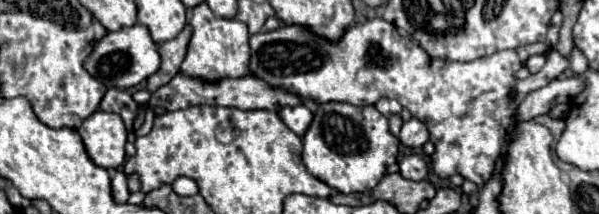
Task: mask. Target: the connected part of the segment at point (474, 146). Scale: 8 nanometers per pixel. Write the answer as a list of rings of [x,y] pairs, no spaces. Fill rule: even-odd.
[[[378,17],[362,25],[352,23],[338,41],[314,35],[302,25],[250,35],[250,73],[266,85],[302,95],[302,99],[310,99],[308,105],[326,101],[374,105],[382,97],[398,99],[430,131],[430,141],[436,147],[430,155],[432,171],[440,179],[460,173],[476,185],[484,185],[490,179],[494,163],[506,145],[506,125],[516,105],[530,91],[544,87],[550,79],[558,79],[566,67],[568,59],[558,51],[550,51],[542,71],[526,79],[510,75],[508,51],[470,63],[430,59],[412,37],[400,37],[392,23]],[[360,73],[366,73],[366,81],[360,81]]]

